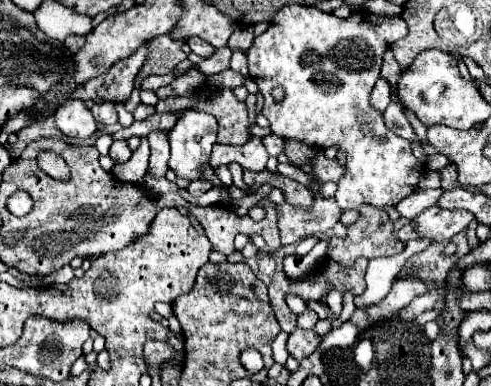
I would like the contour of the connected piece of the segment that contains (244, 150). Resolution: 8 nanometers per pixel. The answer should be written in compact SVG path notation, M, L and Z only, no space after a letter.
M250 137L244 145L222 145L216 143L212 149L212 159L210 165L216 169L220 165L218 157L228 157L228 163L236 161L244 169L250 171L264 171L268 163L268 151L264 149L264 143L260 137Z

